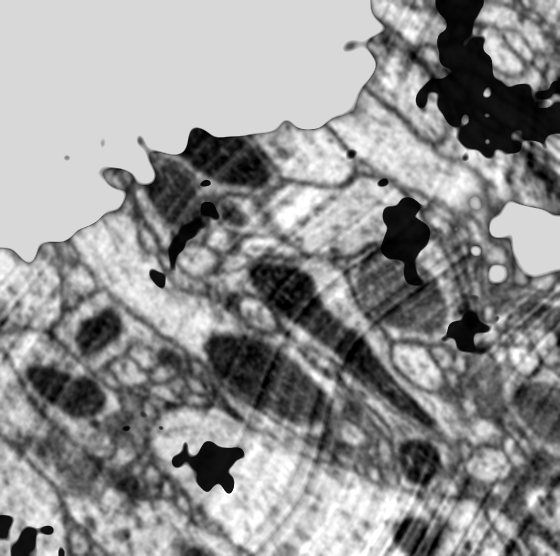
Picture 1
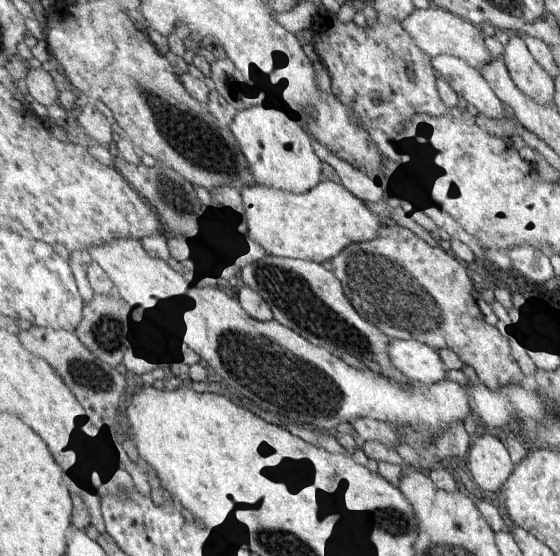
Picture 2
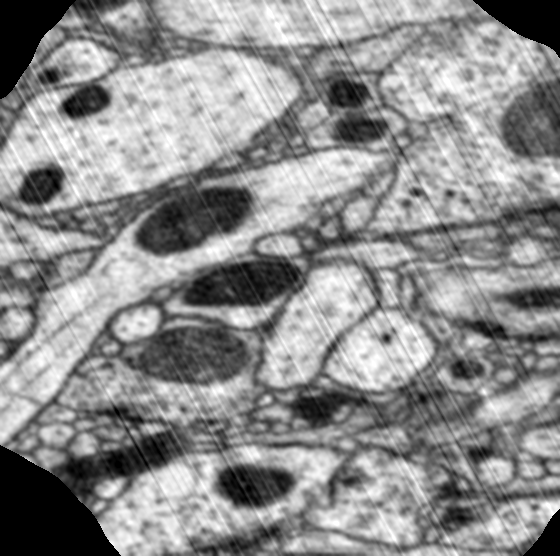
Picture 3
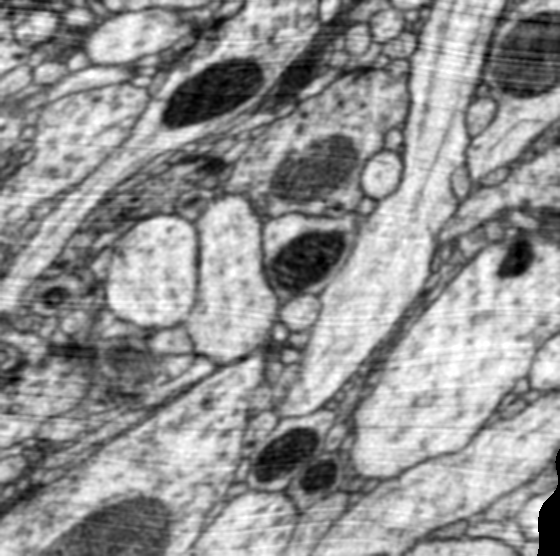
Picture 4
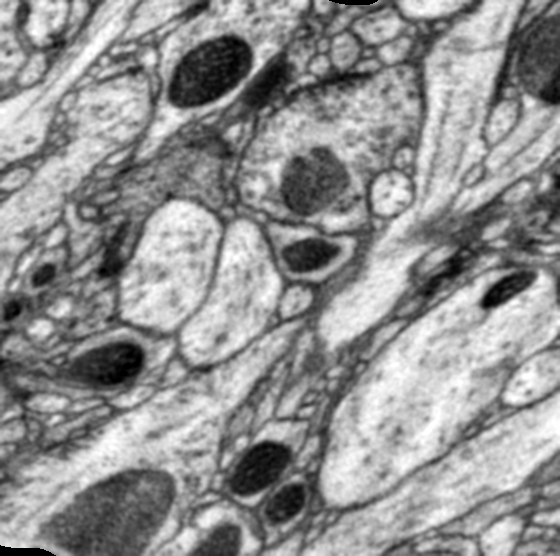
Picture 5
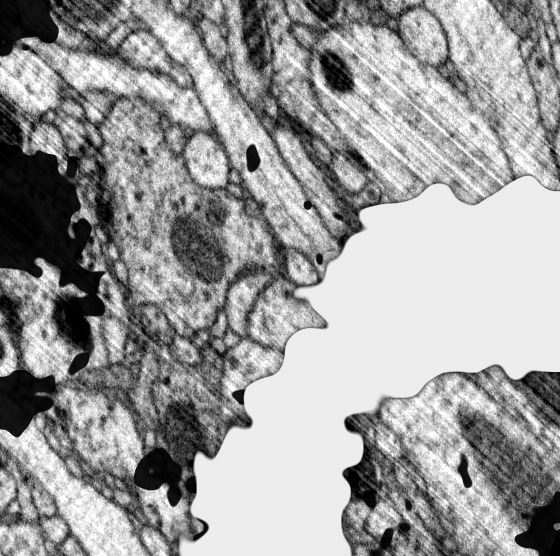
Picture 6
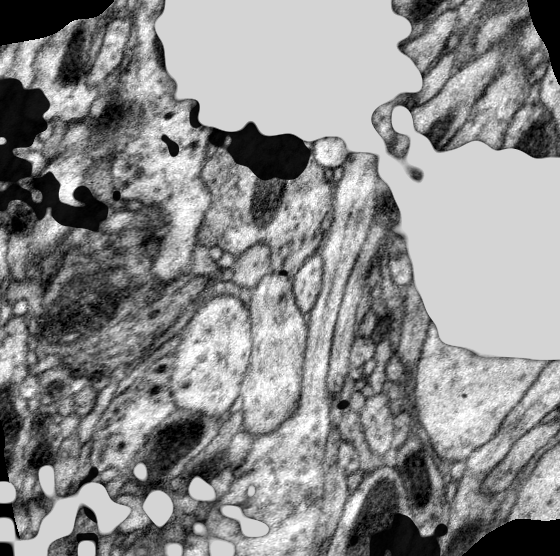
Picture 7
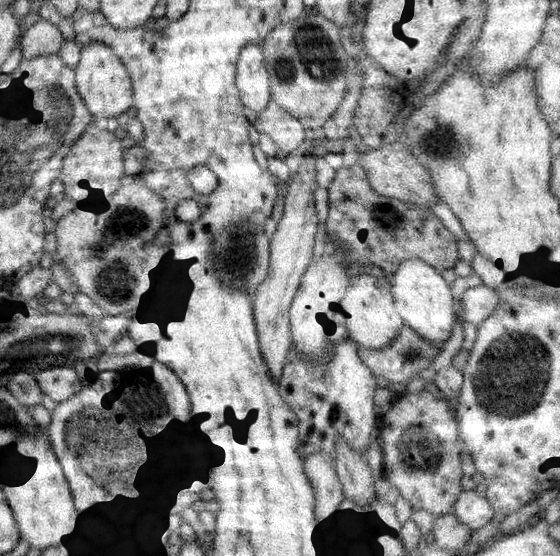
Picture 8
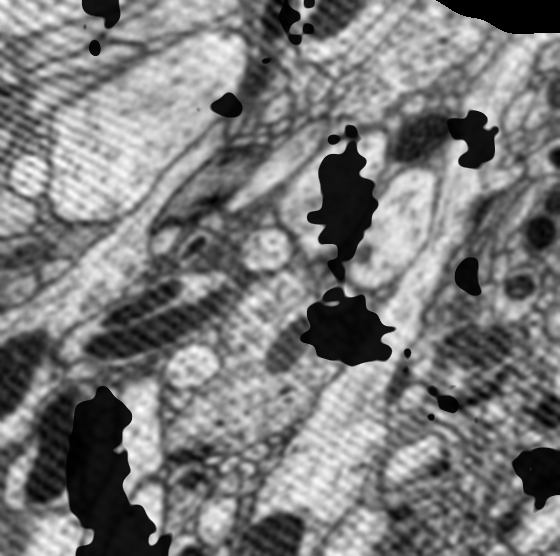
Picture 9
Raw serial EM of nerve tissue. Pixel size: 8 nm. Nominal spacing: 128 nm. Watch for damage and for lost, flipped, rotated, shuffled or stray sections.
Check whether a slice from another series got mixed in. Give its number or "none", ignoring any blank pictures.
8

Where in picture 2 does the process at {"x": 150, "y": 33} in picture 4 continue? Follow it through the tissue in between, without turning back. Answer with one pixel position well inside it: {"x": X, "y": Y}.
{"x": 441, "y": 34}

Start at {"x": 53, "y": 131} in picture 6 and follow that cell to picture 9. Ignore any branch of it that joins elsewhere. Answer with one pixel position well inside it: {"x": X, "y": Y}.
{"x": 216, "y": 518}

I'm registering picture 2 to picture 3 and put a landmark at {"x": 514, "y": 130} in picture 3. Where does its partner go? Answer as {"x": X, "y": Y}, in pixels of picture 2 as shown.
{"x": 16, "y": 192}

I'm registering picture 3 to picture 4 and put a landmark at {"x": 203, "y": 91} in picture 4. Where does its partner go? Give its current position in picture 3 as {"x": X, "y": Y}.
{"x": 262, "y": 494}

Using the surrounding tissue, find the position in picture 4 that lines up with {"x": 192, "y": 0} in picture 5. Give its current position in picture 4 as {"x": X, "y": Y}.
{"x": 201, "y": 23}

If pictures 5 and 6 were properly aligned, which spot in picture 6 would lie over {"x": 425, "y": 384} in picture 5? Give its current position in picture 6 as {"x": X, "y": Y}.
{"x": 408, "y": 133}

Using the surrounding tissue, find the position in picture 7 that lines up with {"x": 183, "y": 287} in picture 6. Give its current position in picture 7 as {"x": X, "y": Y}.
{"x": 238, "y": 201}

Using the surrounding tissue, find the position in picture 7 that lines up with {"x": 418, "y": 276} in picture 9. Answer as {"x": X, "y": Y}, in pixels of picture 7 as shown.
{"x": 177, "y": 342}

